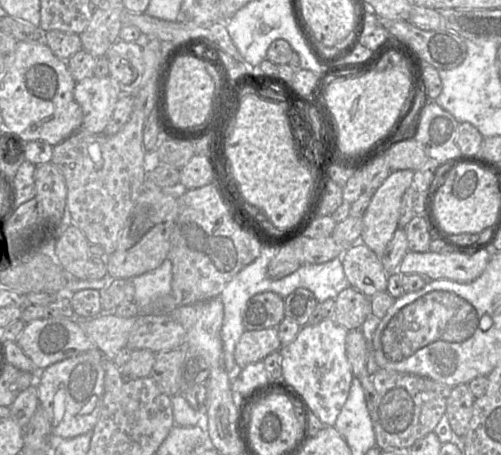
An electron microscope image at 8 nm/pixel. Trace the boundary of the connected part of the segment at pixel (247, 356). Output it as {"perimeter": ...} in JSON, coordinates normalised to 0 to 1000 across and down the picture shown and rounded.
{"perimeter":[[[551,719],[487,727],[471,756],[467,789],[473,811],[525,793],[539,776],[557,771],[561,749]]]}

